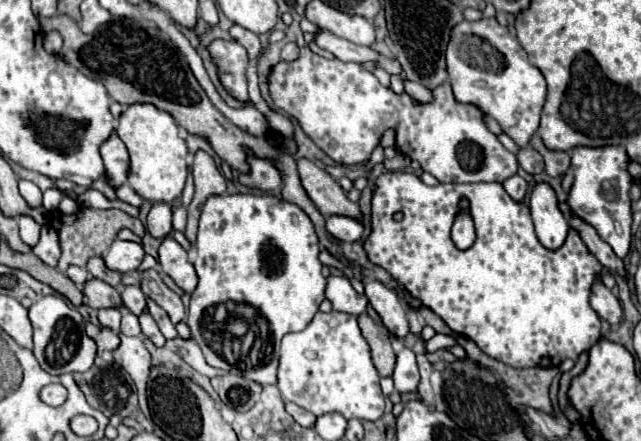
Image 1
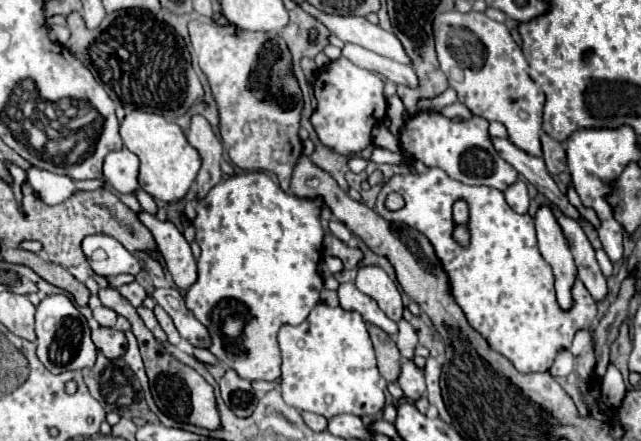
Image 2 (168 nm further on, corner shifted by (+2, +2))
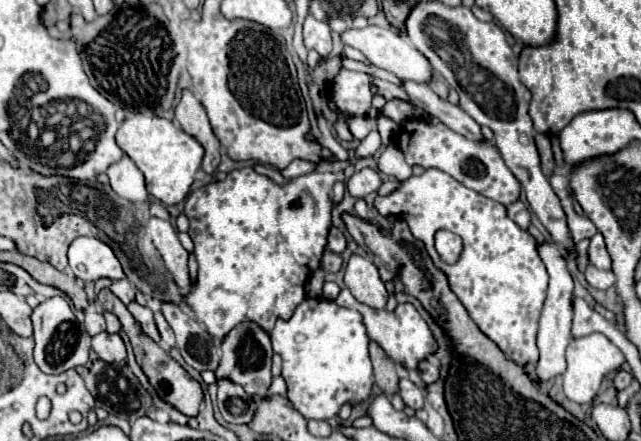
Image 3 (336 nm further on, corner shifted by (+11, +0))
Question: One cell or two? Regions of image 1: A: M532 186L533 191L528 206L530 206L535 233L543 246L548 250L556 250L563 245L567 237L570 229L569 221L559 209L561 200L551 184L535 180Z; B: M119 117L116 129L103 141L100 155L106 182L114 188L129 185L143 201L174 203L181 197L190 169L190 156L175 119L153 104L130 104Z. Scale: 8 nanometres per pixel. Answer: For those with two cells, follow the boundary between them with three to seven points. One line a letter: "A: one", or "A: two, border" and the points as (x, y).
A: one
B: two, border (115, 131), (128, 154), (127, 183)

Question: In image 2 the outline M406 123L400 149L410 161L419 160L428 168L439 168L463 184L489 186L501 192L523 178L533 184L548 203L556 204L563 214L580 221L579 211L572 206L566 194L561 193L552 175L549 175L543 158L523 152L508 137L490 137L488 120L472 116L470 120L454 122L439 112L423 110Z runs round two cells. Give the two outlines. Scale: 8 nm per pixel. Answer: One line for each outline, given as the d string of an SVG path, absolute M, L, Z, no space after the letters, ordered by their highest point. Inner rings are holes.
M423 110L406 123L400 149L410 161L419 160L428 168L439 168L463 184L489 186L501 192L521 178L495 151L488 131L490 122L484 118L472 116L470 120L454 122L439 112Z
M491 137L491 142L499 156L506 160L527 183L533 184L537 191L547 198L548 203L556 204L557 208L569 218L580 221L579 211L572 206L566 194L562 194L552 175L547 171L542 157L531 156L510 142L508 137Z

